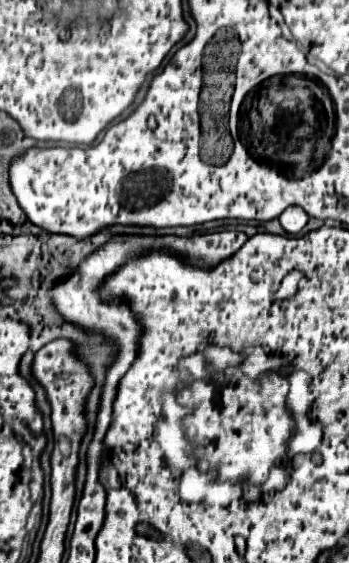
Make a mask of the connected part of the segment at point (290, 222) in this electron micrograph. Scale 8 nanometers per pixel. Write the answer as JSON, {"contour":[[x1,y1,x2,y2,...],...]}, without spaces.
{"contour":[[290,206,290,210,284,210,280,216,280,224,290,236,298,234,306,226,306,222,308,222,308,214,298,206]]}

